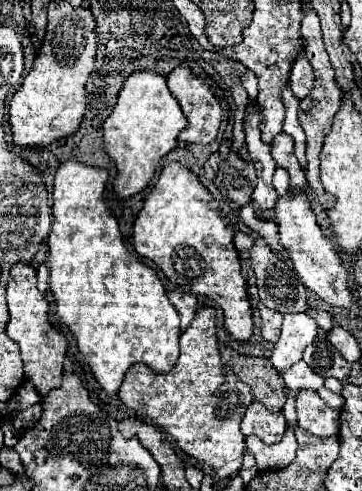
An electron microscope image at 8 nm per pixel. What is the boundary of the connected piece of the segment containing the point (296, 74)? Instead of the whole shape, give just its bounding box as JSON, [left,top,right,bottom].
[288,53,314,101]

